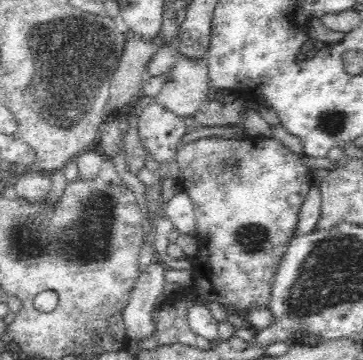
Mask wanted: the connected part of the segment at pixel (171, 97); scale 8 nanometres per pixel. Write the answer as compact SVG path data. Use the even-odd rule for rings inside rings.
M182 56L167 73L155 102L180 117L194 117L204 99L217 95L210 83L206 57L193 60Z

